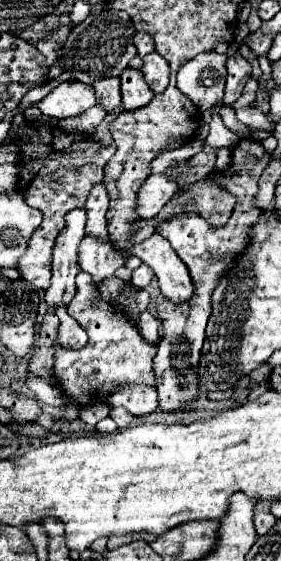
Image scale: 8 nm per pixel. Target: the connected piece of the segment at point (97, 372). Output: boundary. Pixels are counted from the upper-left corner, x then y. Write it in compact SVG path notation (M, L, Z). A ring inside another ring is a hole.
M80 271L76 277L76 295L72 299L72 305L68 305L68 315L74 317L86 329L88 345L78 351L56 345L54 373L58 385L80 407L104 403L110 397L112 389L126 383L156 385L156 377L152 373L152 359L156 355L156 345L144 343L138 327L126 317L126 313L100 299L96 287L92 285L92 279L84 271Z

